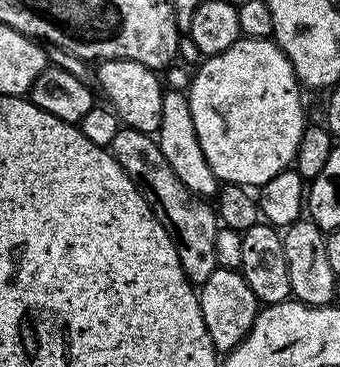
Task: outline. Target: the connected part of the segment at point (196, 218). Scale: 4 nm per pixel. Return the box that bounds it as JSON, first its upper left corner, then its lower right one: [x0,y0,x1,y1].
[109,127,220,286]

